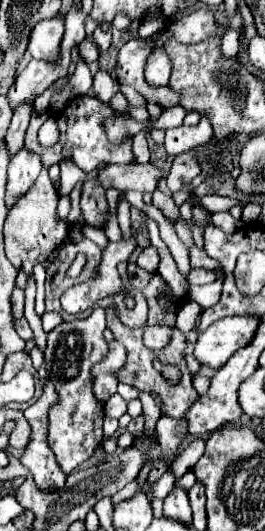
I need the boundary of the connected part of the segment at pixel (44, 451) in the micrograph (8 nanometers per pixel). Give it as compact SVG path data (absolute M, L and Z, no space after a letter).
M46 378L44 394L24 412L28 424L32 426L32 434L26 450L20 454L20 462L30 470L40 490L58 490L66 482L66 474L58 466L58 460L48 444L48 410L54 404L58 404L58 392L54 390L52 380Z

